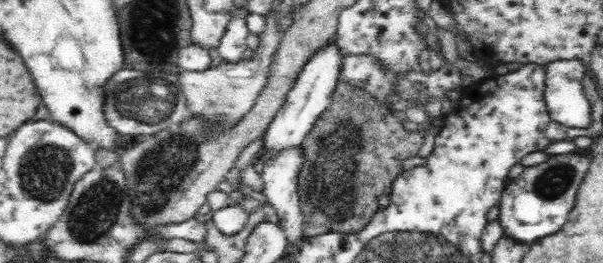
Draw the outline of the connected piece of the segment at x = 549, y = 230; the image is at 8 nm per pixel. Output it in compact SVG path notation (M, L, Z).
M575 152L553 155L541 164L524 167L523 172L510 180L502 190L497 206L497 220L504 236L517 244L530 247L539 238L557 232L567 222L567 217L575 206L577 189L587 169L587 157Z

